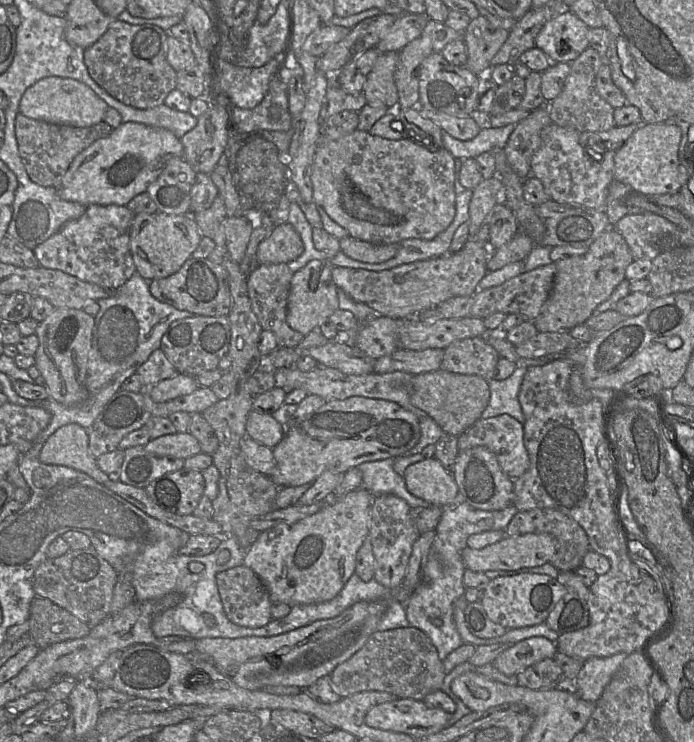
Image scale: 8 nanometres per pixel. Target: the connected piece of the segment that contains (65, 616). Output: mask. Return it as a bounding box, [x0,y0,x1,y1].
[29,596,90,648]

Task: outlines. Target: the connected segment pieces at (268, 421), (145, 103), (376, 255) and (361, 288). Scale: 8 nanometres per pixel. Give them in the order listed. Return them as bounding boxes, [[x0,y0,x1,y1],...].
[[246,410,285,448],[84,19,177,109],[338,235,400,263],[331,241,490,319]]

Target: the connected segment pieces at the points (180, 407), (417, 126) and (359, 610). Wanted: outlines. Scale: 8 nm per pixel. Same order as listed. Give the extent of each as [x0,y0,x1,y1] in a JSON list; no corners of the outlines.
[[142,387,219,418],[399,108,443,151],[195,600,386,690]]

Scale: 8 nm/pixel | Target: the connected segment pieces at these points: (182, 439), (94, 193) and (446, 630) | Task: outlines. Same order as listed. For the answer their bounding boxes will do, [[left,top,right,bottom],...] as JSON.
[[144,432,201,459],[57,122,184,206],[404,499,517,661]]

